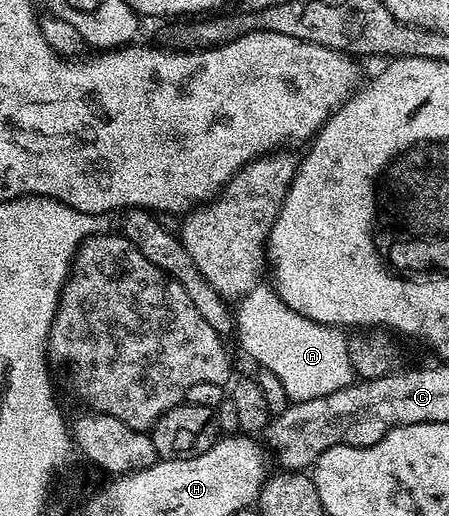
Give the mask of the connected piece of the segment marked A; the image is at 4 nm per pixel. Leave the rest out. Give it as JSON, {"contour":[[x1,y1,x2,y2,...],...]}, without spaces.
{"contour":[[254,287,237,301,237,336,243,350,255,360,259,369,276,374,293,403,334,393,349,386,355,379,356,373,350,364,346,345,347,337,339,329,317,324,287,308,273,287]]}

